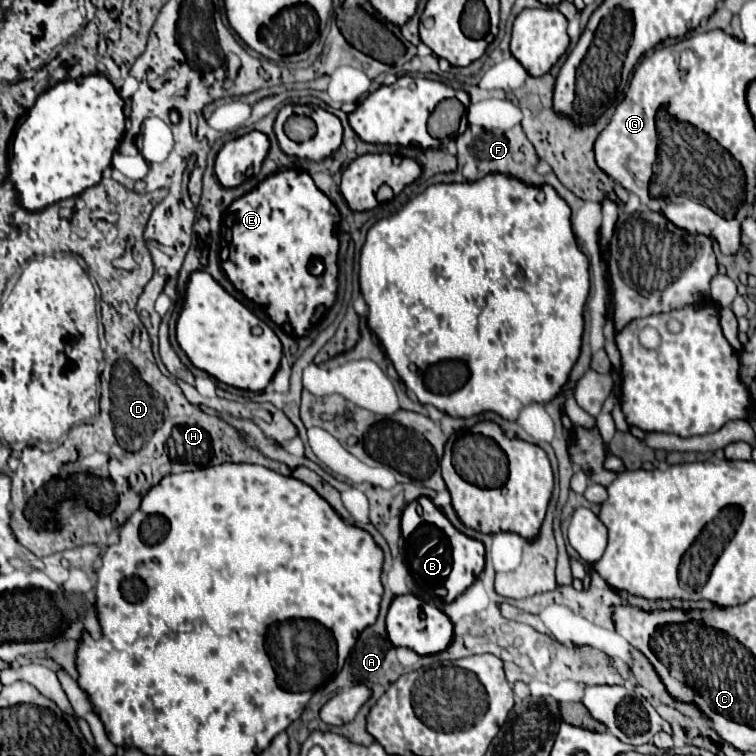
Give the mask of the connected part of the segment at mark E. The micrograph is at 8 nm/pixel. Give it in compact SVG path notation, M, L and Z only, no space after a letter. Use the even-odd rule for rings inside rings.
M282 170L282 172L276 172L272 176L268 176L258 188L254 188L252 192L244 194L242 198L234 200L230 206L228 206L228 212L222 220L222 232L220 232L220 264L222 264L222 270L226 272L228 280L234 284L234 288L238 292L242 292L246 298L250 298L252 302L260 304L264 308L264 312L270 316L270 320L278 326L284 326L284 324L290 324L294 334L298 338L306 336L316 324L322 322L322 318L328 314L334 298L336 298L338 288L338 238L334 234L334 226L338 224L340 220L340 214L338 214L338 208L330 202L330 198L326 194L322 194L314 180L302 172L302 170Z

